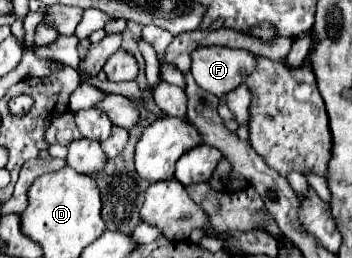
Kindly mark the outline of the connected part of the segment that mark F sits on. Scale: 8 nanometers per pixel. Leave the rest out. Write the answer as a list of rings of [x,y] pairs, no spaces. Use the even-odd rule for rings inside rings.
[[[200,46],[192,50],[190,72],[198,86],[222,96],[238,88],[254,70],[256,56],[228,46]]]

